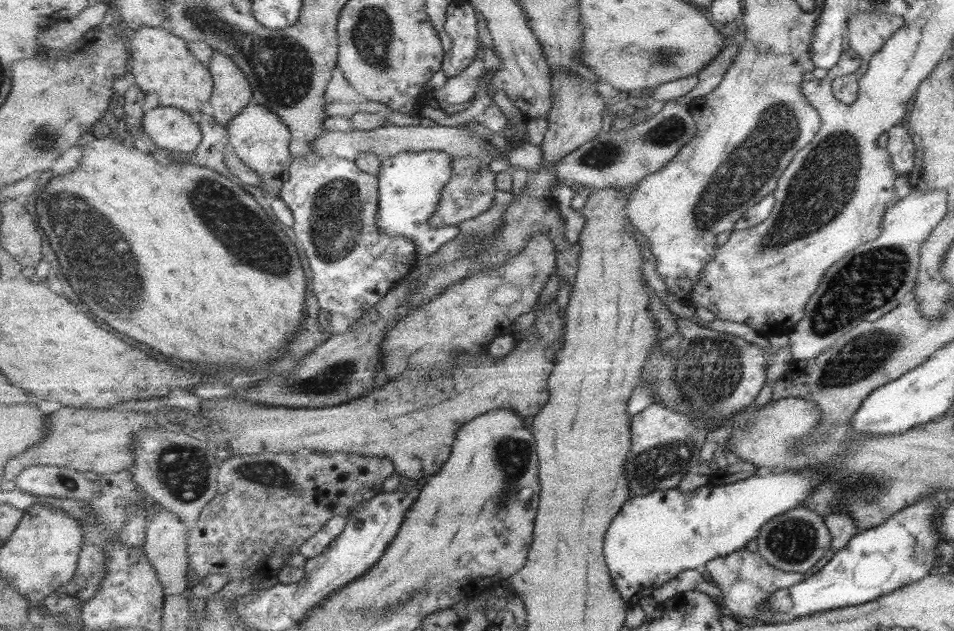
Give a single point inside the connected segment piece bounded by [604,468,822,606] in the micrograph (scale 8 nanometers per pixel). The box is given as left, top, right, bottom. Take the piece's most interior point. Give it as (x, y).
(655, 537)

